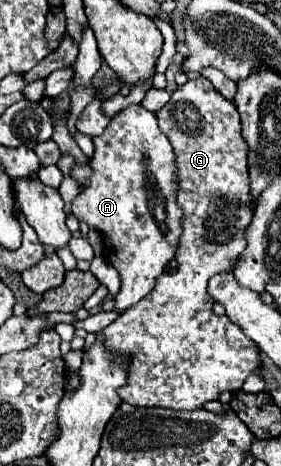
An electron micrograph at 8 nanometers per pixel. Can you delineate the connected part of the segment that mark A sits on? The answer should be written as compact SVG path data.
M131 105L119 111L105 129L105 133L95 137L93 143L95 155L91 159L91 185L75 197L73 215L103 233L107 259L121 275L121 291L115 297L115 309L125 311L151 292L155 279L159 277L159 273L163 273L165 265L169 263L169 259L173 259L177 251L183 213L177 205L175 153L169 139L159 131L157 117L141 105Z

